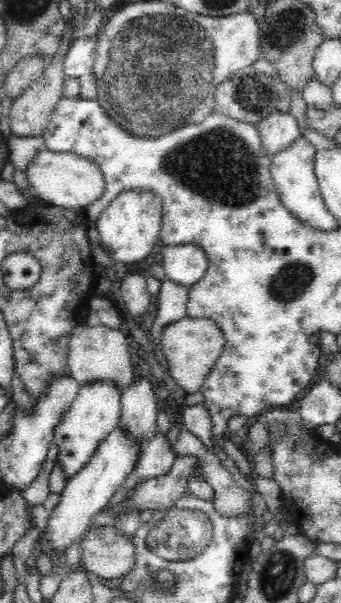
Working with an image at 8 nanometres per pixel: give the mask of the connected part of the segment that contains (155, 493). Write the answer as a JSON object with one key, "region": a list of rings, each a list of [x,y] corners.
{"region":[[[192,455],[176,457],[168,475],[154,477],[144,480],[132,490],[132,497],[125,499],[114,509],[99,512],[92,517],[92,523],[88,525],[86,532],[92,526],[111,525],[118,510],[136,506],[140,510],[162,509],[172,507],[174,500],[177,500],[186,489],[186,480],[198,465],[198,460]]]}

